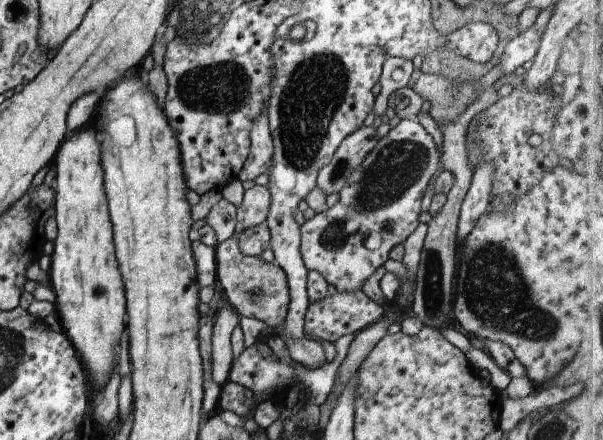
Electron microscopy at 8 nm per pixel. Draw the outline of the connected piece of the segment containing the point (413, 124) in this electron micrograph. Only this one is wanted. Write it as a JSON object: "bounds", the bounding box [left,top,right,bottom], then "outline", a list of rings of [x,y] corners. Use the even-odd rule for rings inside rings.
{"bounds":[299,119,440,292],"outline":[[[403,119],[378,140],[377,146],[369,152],[359,168],[347,180],[347,186],[339,192],[339,202],[328,210],[317,213],[306,220],[299,228],[301,231],[301,258],[308,271],[317,271],[339,292],[363,290],[367,278],[389,260],[389,252],[397,244],[403,244],[419,226],[423,196],[429,180],[440,167],[440,154],[433,137],[425,131],[418,119]],[[379,234],[379,246],[367,248],[367,240]]]}

